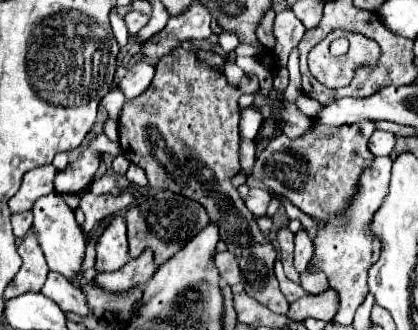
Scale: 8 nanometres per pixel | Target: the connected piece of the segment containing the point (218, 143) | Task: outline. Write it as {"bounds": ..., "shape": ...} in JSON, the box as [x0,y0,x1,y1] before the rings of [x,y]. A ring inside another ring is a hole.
{"bounds":[119,48,289,314],"shape":[[[175,48],[171,54],[163,56],[155,66],[155,78],[151,86],[137,98],[127,100],[119,118],[119,142],[123,148],[123,156],[127,156],[129,162],[141,166],[149,178],[149,186],[171,190],[177,194],[183,194],[191,200],[197,200],[209,214],[209,218],[217,224],[221,240],[227,244],[231,254],[237,254],[245,292],[267,306],[269,310],[277,314],[287,314],[289,302],[279,290],[279,282],[273,274],[273,264],[277,260],[275,246],[263,236],[263,232],[257,226],[257,220],[253,214],[249,214],[249,208],[241,200],[239,192],[233,188],[231,178],[241,170],[239,166],[239,100],[241,92],[227,84],[225,76],[221,72],[215,72],[201,64],[195,58],[195,52],[189,52],[185,48]]]}

